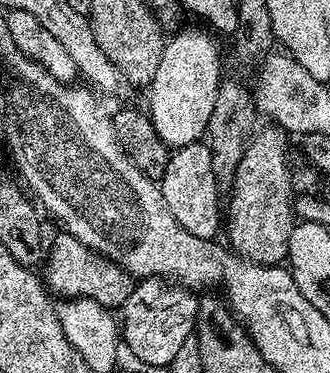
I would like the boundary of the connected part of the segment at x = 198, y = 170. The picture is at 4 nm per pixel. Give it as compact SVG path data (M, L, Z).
M204 140L195 143L187 143L183 147L172 150L167 163L167 171L163 171L160 179L160 187L163 191L163 199L167 199L167 207L171 215L191 235L199 235L199 239L214 240L218 236L217 228L223 225L223 197L219 192L219 186L215 179L215 173L211 167L211 155L213 150Z

